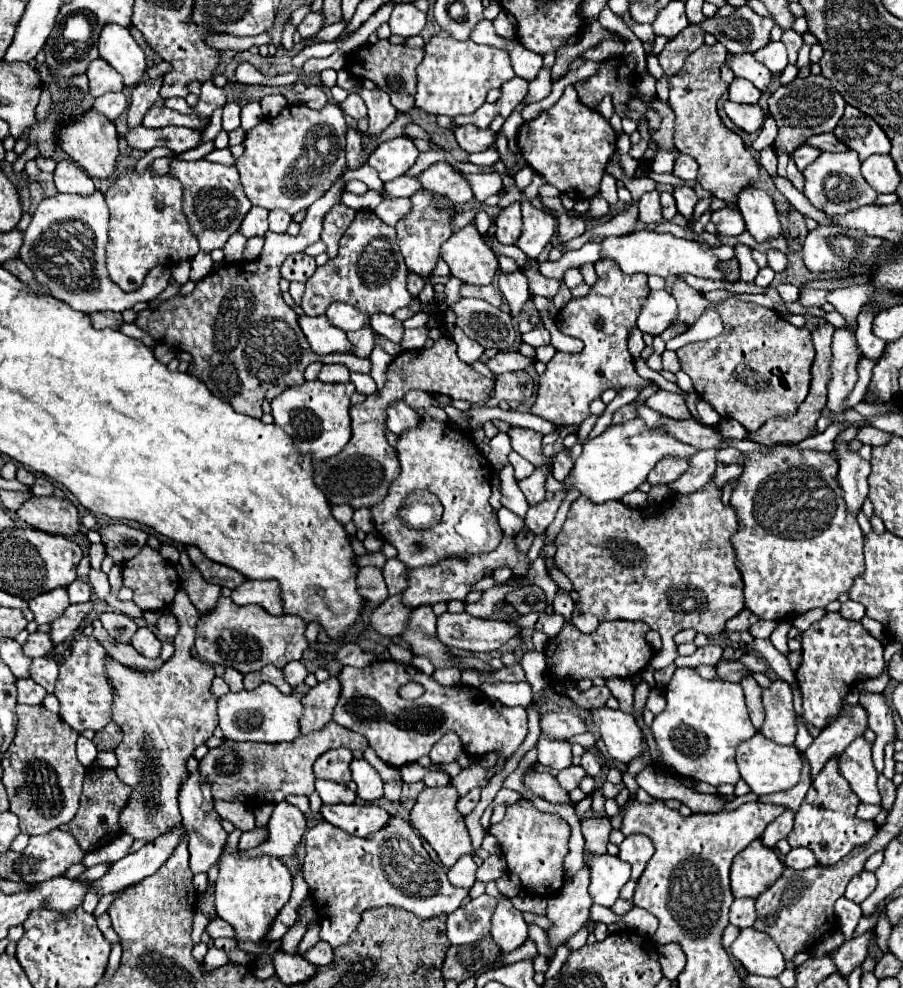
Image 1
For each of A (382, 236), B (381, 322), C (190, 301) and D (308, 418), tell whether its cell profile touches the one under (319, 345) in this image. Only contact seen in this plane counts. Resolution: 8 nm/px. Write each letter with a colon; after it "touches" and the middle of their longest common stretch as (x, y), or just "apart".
A: touches (314, 315)
B: apart
C: touches (305, 337)
D: apart

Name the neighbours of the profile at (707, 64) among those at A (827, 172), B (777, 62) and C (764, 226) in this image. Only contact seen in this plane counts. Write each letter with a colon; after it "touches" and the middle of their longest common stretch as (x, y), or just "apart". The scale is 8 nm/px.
A: apart
B: apart
C: touches (737, 196)

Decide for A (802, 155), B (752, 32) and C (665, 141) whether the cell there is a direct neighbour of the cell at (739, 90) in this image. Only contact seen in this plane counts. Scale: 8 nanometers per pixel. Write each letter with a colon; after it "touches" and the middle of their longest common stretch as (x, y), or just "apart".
A: apart
B: apart
C: apart

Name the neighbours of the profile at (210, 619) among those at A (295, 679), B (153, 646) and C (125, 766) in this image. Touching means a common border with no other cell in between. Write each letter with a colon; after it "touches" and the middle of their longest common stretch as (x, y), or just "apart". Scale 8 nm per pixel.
A: touches (290, 661)
B: apart
C: touches (194, 630)

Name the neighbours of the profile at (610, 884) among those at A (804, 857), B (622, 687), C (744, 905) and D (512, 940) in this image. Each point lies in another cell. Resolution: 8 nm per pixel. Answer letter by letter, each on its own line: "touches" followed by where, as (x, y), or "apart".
A: apart
B: apart
C: apart
D: apart

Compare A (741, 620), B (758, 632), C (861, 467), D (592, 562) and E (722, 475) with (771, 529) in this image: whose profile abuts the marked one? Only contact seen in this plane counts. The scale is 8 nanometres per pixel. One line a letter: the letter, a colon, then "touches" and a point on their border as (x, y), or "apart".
A: touches (753, 613)
B: touches (770, 619)
C: touches (843, 492)
D: touches (735, 553)
E: touches (742, 471)

